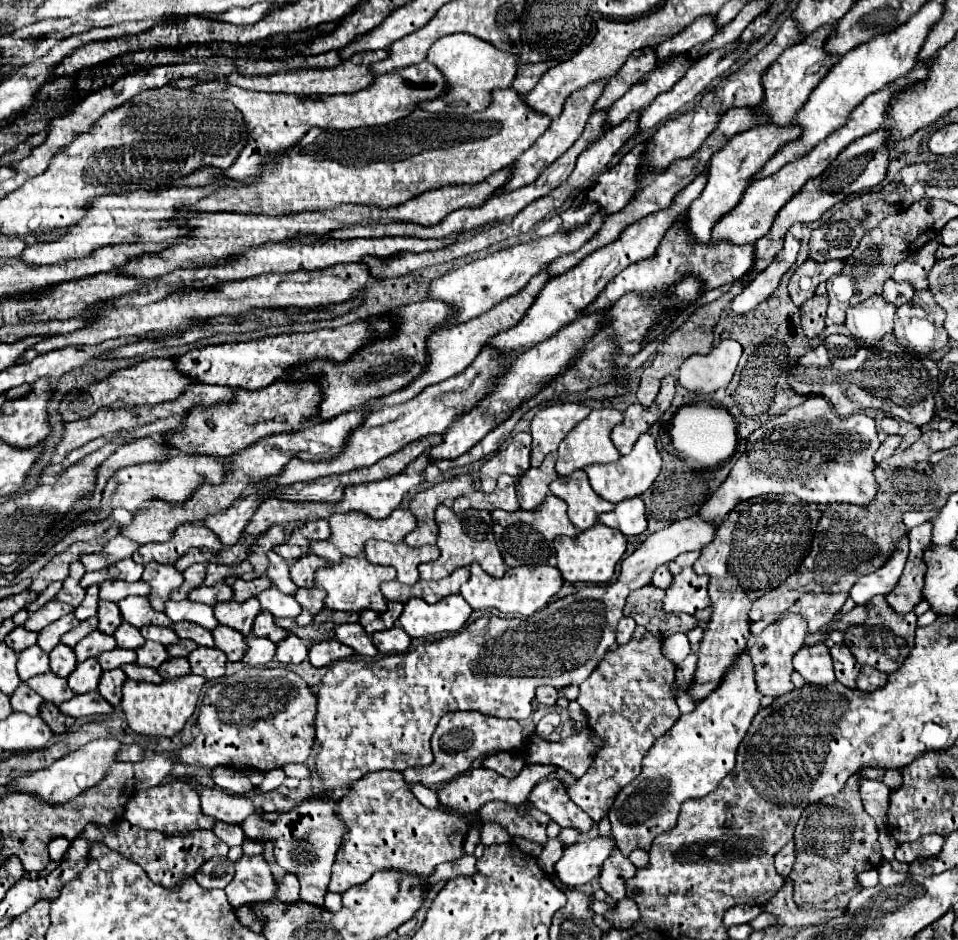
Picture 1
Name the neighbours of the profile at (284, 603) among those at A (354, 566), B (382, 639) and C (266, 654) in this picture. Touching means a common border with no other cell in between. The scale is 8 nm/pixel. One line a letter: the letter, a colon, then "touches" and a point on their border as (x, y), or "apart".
A: apart
B: apart
C: apart

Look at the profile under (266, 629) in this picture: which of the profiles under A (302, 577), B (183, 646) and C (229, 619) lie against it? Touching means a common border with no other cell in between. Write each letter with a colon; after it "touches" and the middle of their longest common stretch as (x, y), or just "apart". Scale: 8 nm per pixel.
A: apart
B: apart
C: touches (253, 621)

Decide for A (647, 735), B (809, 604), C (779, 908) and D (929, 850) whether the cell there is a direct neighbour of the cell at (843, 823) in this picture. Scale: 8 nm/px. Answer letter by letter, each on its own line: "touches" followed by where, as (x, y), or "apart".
A: apart
B: apart
C: touches (794, 900)
D: apart

